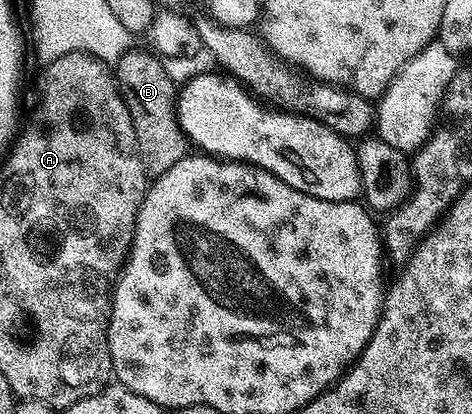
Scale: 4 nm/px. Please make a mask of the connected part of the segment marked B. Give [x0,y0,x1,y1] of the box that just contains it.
[114,46,188,176]

